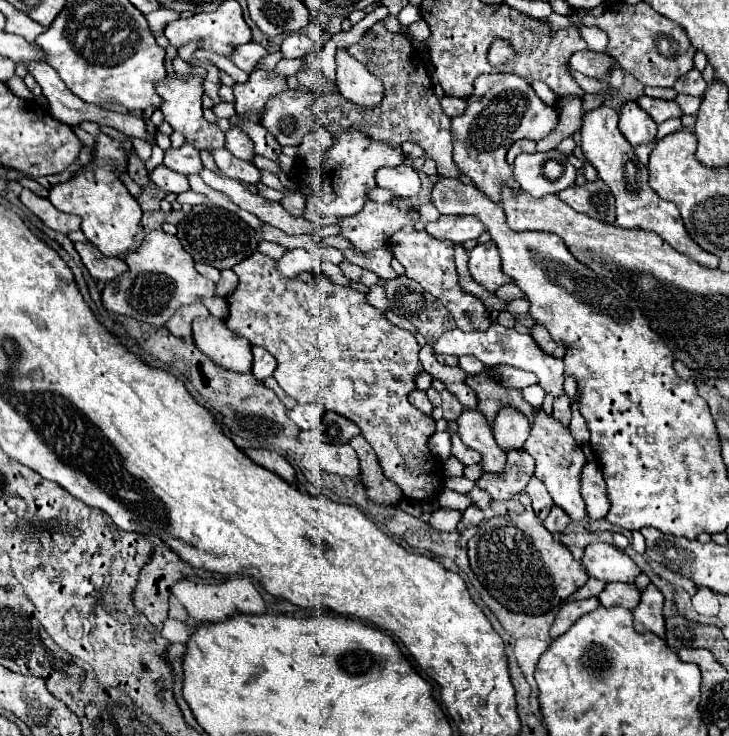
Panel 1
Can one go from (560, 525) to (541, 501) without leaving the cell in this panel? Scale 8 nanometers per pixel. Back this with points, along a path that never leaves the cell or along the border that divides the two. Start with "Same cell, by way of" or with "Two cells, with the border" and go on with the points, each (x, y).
Two cells, with the border (543, 522), (546, 520), (546, 517), (548, 517), (550, 511), (553, 509), (554, 506)

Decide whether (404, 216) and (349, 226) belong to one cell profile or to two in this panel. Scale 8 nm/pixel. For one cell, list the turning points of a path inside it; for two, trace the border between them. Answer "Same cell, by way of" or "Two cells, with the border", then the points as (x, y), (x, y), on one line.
Same cell, by way of (350, 234), (347, 232)

